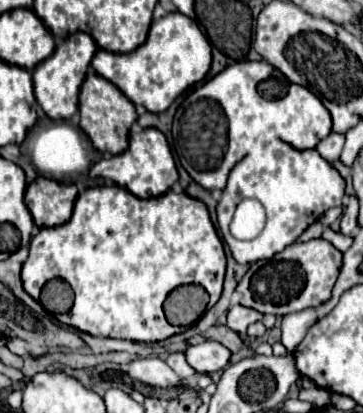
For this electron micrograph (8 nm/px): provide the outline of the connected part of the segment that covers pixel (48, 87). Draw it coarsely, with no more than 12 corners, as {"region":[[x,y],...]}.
{"region":[[71,33],[33,69],[37,103],[51,119],[77,111],[97,51]]}

